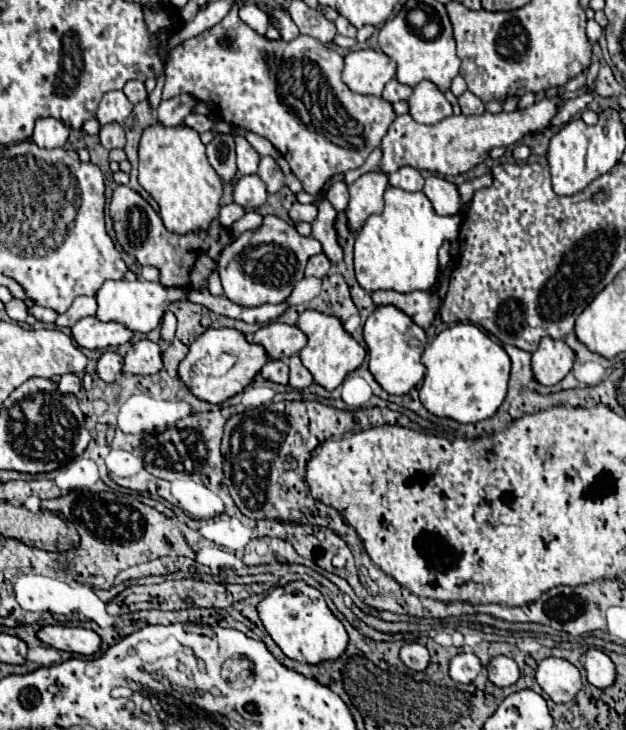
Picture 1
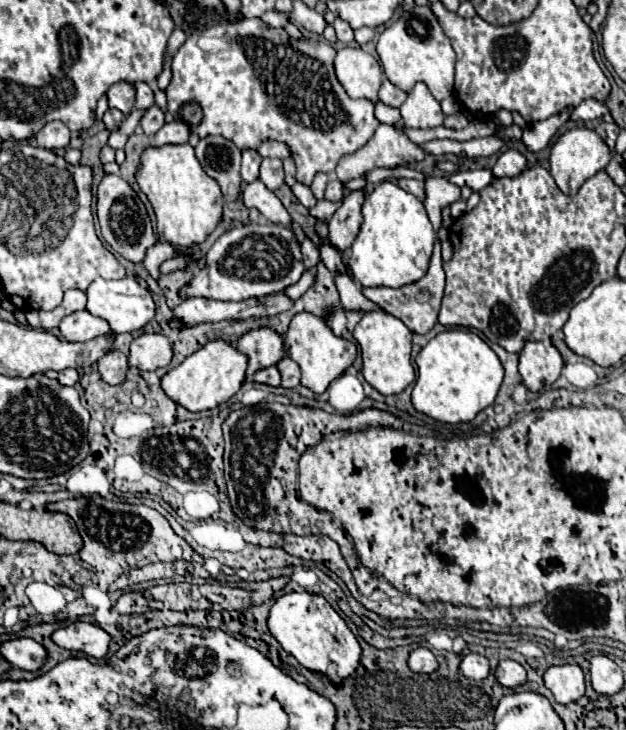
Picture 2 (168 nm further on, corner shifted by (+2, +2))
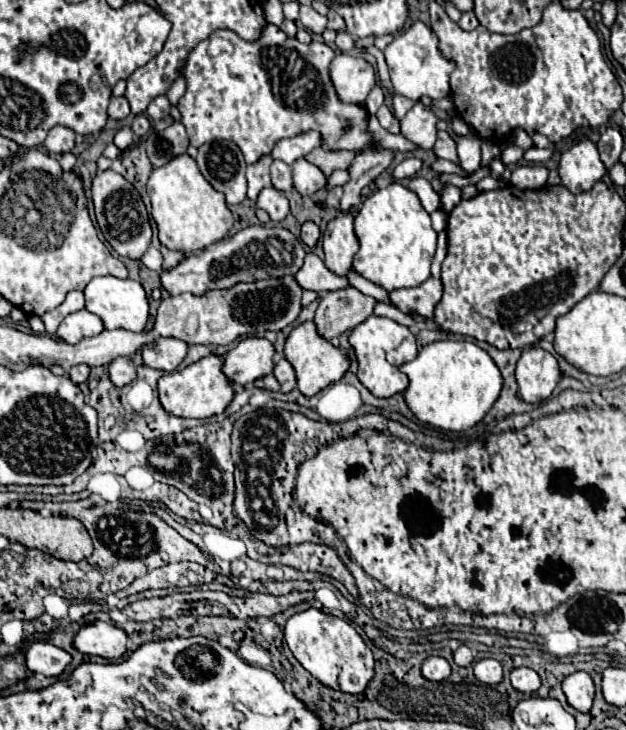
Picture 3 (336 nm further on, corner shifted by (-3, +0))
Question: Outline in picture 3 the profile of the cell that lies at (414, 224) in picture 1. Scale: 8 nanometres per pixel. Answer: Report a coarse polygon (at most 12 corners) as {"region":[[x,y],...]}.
{"region":[[400,182],[354,220],[352,268],[390,292],[430,278],[438,234]]}

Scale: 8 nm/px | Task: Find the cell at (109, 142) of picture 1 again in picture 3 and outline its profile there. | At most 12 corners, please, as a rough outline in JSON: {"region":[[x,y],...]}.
{"region":[[124,96],[110,100],[108,116],[124,120],[130,114]]}

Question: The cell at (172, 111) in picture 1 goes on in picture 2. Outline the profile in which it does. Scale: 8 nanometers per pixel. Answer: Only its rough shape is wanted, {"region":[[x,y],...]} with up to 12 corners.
{"region":[[159,106],[145,110],[141,130],[153,136],[163,126]]}

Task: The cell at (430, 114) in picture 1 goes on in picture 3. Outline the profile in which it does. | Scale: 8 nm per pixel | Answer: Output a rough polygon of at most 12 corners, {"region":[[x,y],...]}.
{"region":[[420,100],[400,120],[402,136],[430,150],[438,116]]}

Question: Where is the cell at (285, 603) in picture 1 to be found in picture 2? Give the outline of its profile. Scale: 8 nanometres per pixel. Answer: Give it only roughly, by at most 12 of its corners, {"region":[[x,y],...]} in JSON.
{"region":[[283,594],[267,624],[307,670],[343,682],[357,638],[323,596]]}

